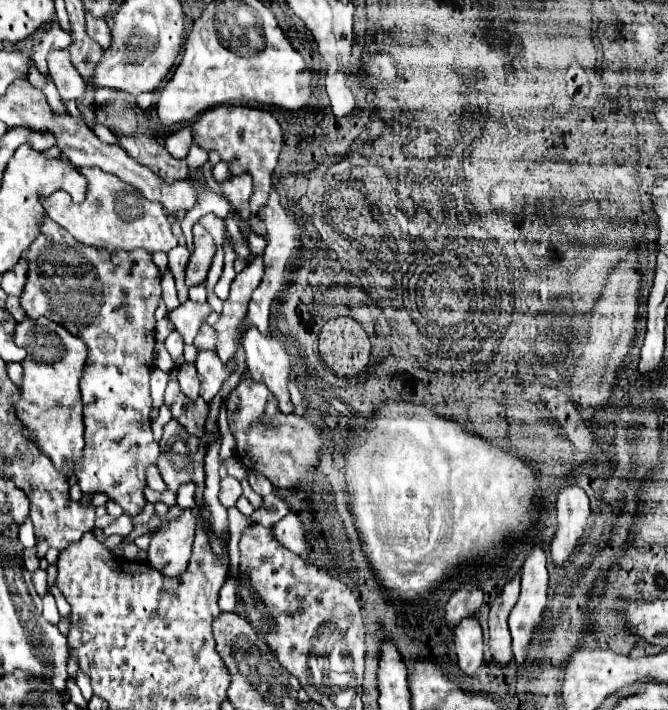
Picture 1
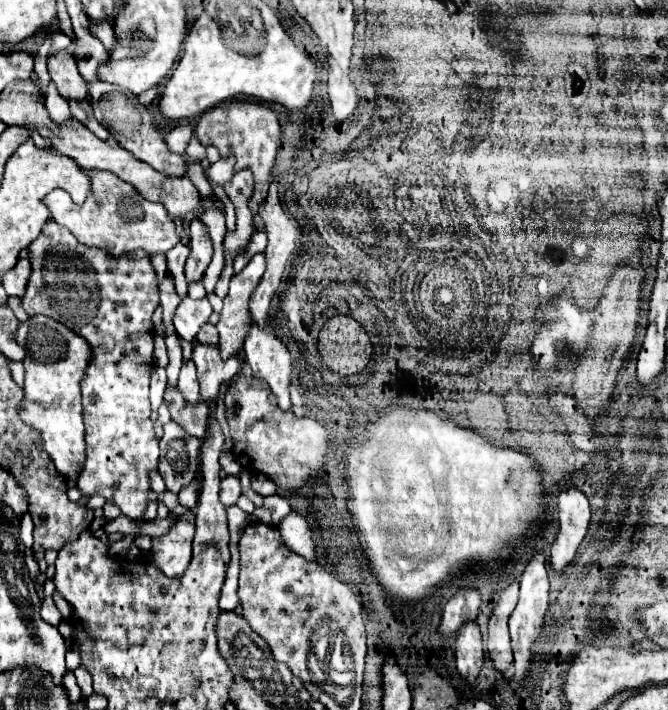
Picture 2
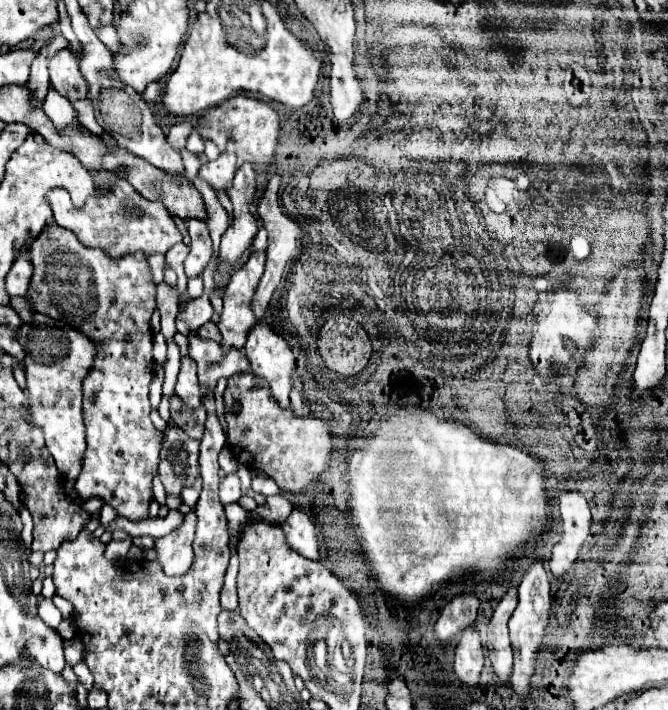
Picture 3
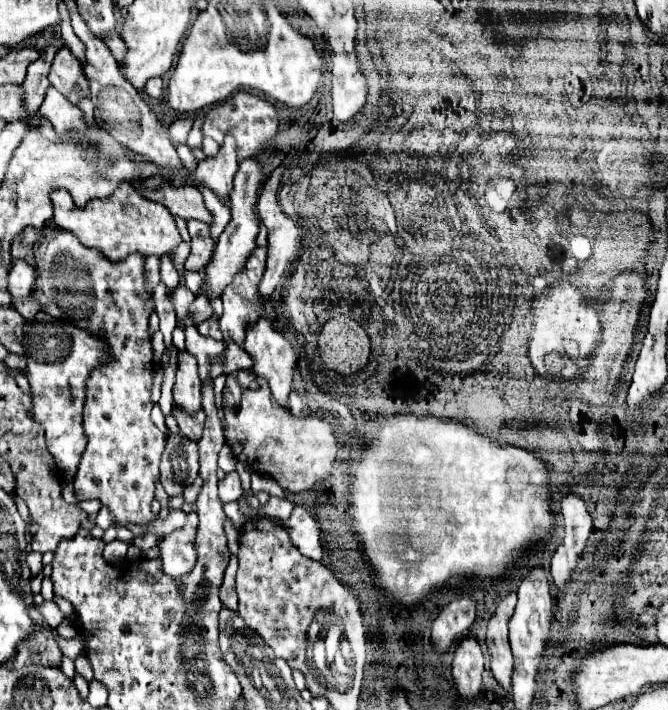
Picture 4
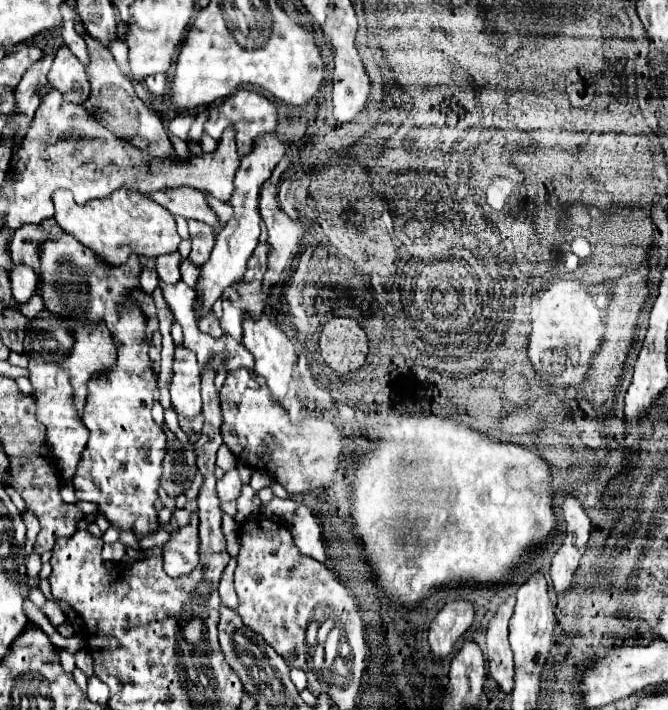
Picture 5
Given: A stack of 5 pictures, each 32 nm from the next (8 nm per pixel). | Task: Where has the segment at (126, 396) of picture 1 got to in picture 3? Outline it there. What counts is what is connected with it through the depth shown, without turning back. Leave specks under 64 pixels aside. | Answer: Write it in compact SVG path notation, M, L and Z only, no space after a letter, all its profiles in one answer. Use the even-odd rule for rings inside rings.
M48 226L36 244L30 246L30 260L36 264L36 270L26 298L34 304L36 312L88 334L100 348L96 364L84 380L88 448L74 490L78 498L82 494L82 500L100 498L116 510L118 518L132 522L148 520L152 478L158 474L164 434L150 420L148 390L154 370L150 316L156 308L156 290L154 284L150 288L150 282L146 282L150 274L146 256L134 252L112 260L102 250L80 244L72 232L60 230L58 234L56 226ZM50 278L58 278L64 284L60 292L54 292L58 284Z

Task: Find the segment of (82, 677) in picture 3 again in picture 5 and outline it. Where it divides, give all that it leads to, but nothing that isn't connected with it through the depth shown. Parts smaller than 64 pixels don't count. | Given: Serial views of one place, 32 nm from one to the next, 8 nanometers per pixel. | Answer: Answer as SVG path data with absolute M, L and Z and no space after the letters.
M86 648L81 649L75 654L75 664L84 672L87 678L94 674L92 657Z

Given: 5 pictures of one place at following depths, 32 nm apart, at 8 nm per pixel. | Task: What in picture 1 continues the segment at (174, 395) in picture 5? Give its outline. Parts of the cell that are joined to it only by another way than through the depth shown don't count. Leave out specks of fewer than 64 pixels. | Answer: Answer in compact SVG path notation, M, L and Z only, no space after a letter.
M186 362L186 364L180 366L178 382L180 382L180 388L182 388L182 392L184 392L186 398L190 398L190 400L196 400L196 398L198 398L200 382L198 382L196 366L194 366L194 364L188 364L188 362Z

